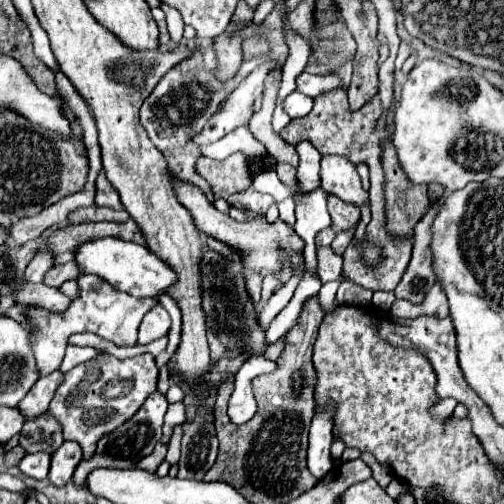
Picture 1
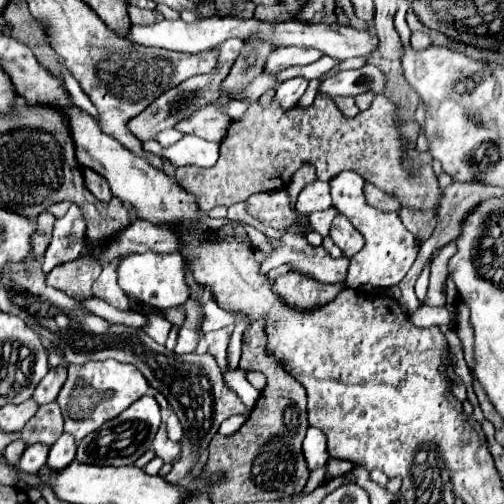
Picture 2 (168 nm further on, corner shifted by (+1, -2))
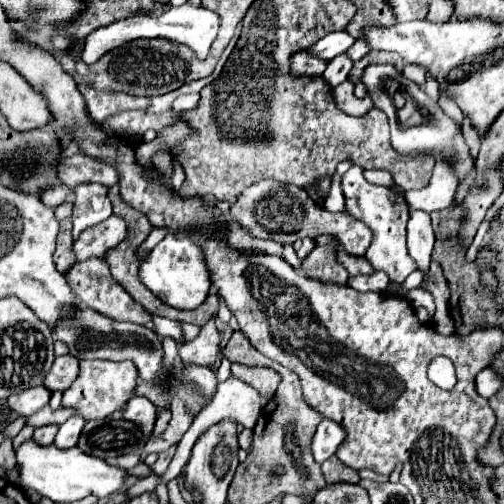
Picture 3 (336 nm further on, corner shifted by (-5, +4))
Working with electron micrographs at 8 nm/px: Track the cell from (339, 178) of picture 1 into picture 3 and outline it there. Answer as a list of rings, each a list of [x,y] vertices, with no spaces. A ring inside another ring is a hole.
[[[352,165],[342,175],[342,191],[346,197],[346,211],[358,221],[366,223],[374,233],[372,245],[368,247],[364,257],[374,267],[374,271],[384,271],[392,283],[402,283],[412,271],[416,271],[416,263],[406,249],[408,203],[404,201],[402,195],[396,195],[390,187],[368,183],[364,177],[364,169],[358,165]]]

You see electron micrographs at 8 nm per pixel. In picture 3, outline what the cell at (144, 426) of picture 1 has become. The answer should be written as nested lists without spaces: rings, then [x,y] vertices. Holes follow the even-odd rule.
[[[132,397],[124,405],[124,409],[120,409],[118,413],[112,413],[104,421],[88,421],[82,429],[78,447],[84,453],[90,453],[92,457],[100,457],[100,459],[112,459],[112,457],[120,457],[120,455],[126,455],[126,453],[136,453],[152,437],[156,413],[158,413],[158,409],[150,399]]]

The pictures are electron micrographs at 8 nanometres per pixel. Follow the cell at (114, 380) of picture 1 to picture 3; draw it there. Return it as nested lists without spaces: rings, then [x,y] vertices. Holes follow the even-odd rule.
[[[80,361],[80,375],[78,379],[64,391],[62,407],[76,409],[78,415],[84,421],[96,421],[106,419],[114,411],[122,409],[128,399],[134,395],[134,389],[138,385],[138,369],[132,361]]]

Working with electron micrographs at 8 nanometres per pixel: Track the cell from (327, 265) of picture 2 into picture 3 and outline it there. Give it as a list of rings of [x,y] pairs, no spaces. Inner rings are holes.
[[[336,251],[336,257],[338,257],[338,263],[344,265],[344,269],[346,269],[352,277],[374,273],[374,269],[370,269],[370,263],[368,263],[364,257],[354,257],[354,255],[348,255],[346,251]]]

